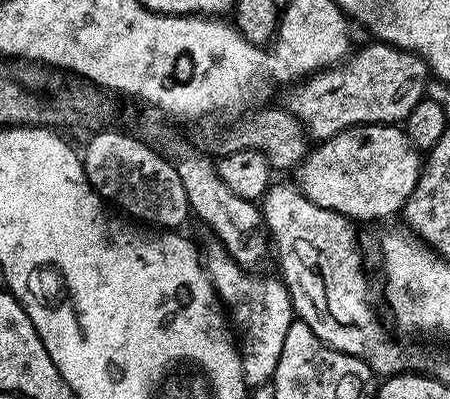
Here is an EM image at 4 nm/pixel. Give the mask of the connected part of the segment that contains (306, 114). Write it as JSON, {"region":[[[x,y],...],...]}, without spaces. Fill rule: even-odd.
{"region":[[[372,43],[376,45],[368,45],[365,49],[360,49],[351,54],[343,63],[332,66],[331,69],[322,69],[312,76],[304,78],[291,90],[292,94],[288,97],[286,108],[288,112],[293,113],[296,118],[304,125],[309,138],[315,139],[317,142],[328,141],[331,137],[337,137],[342,131],[353,129],[359,125],[394,125],[397,123],[407,122],[408,116],[414,111],[414,107],[418,107],[418,103],[425,100],[426,90],[430,84],[430,70],[427,61],[419,57],[417,53],[411,53],[405,49],[400,49],[397,45],[389,45],[387,43]]]}

